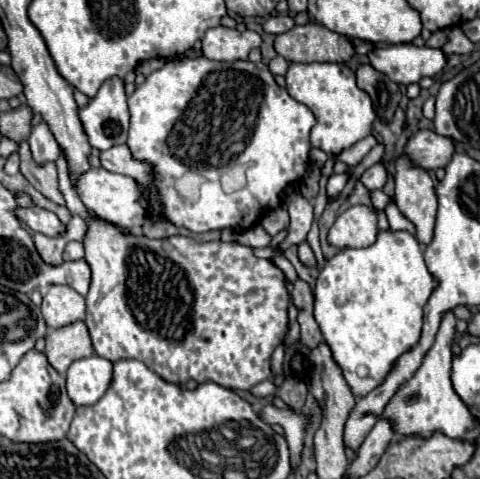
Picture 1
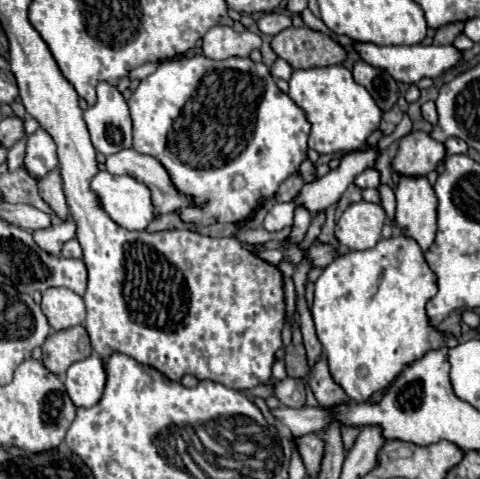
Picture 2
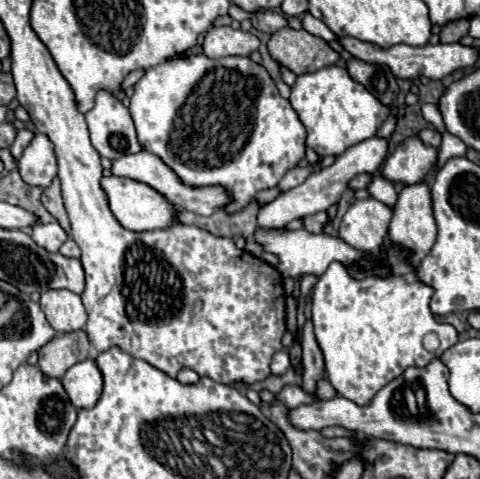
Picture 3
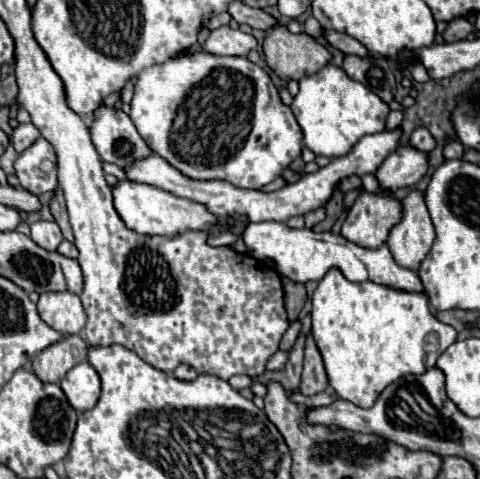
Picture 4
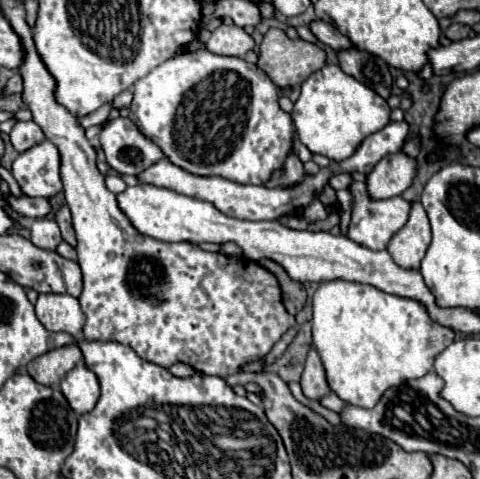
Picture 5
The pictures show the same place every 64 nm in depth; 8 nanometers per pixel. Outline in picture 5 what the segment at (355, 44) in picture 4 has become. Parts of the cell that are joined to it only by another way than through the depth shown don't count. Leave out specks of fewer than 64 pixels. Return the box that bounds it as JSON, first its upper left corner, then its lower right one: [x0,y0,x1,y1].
[310,20,352,50]

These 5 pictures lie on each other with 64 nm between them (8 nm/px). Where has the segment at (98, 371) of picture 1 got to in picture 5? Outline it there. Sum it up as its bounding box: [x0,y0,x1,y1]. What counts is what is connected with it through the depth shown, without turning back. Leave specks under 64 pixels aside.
[60,364,100,416]

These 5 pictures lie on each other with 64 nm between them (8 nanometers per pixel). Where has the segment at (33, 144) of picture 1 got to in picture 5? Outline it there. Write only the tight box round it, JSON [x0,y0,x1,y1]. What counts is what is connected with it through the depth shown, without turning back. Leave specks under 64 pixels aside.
[12,142,62,198]

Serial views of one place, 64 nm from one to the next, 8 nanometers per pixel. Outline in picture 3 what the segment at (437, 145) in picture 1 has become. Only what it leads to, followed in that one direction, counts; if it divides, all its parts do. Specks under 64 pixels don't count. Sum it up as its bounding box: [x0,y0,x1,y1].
[382,136,438,184]

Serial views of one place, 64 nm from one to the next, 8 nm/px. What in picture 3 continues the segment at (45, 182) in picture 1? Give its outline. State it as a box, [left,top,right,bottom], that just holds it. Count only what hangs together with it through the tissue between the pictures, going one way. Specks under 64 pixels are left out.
[42,178,70,236]

